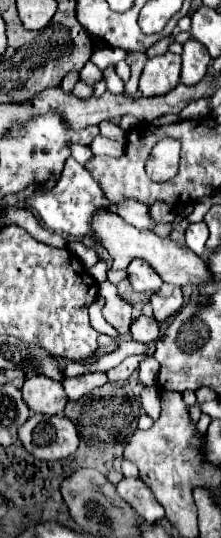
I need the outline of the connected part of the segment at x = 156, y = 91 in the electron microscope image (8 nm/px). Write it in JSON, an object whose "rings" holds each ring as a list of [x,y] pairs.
{"rings":[[[172,52],[148,58],[146,68],[140,76],[142,96],[162,96],[174,90],[180,82],[180,62],[180,56]]]}

